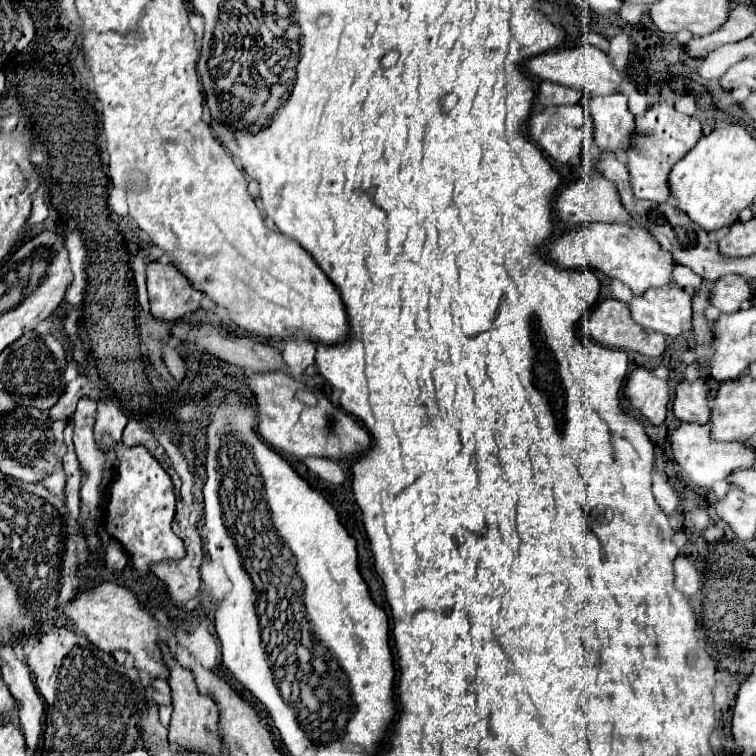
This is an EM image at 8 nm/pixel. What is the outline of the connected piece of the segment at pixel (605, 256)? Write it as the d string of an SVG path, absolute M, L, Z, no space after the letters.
M592 223L584 229L574 229L554 237L546 245L546 255L564 269L594 267L612 279L626 283L634 295L644 295L652 287L668 287L672 283L674 259L672 253L660 249L648 229L628 223Z

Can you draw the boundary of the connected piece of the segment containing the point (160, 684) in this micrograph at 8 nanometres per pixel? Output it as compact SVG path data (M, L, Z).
M164 679L152 681L152 699L158 705L172 705L172 691L170 691L168 681L164 681Z

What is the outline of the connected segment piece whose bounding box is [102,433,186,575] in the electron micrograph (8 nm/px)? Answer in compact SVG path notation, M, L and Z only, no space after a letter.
M104 433L102 441L114 449L118 457L118 475L110 487L110 513L108 513L108 495L104 505L102 523L106 531L124 547L130 555L138 573L152 573L150 565L160 561L176 561L184 559L184 541L172 531L172 521L176 515L176 493L170 475L162 469L162 465L148 453L144 445L126 447L122 441L112 441L108 433Z

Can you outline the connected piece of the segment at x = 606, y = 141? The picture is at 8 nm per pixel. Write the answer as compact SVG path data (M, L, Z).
M592 97L582 99L588 115L594 121L594 145L600 151L626 151L630 147L632 135L636 131L634 117L628 111L628 97Z

